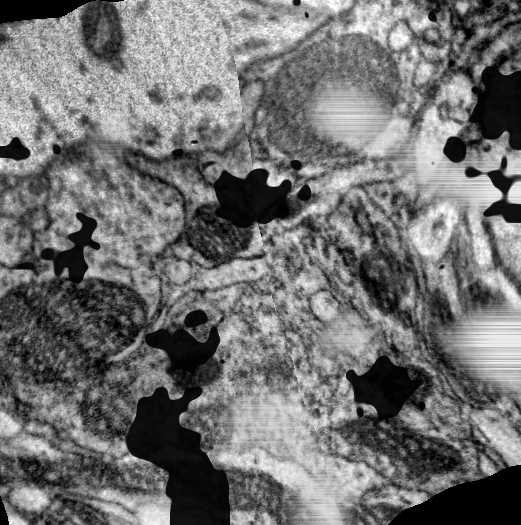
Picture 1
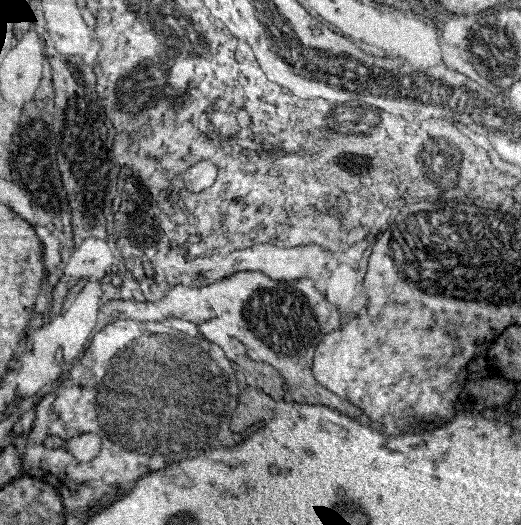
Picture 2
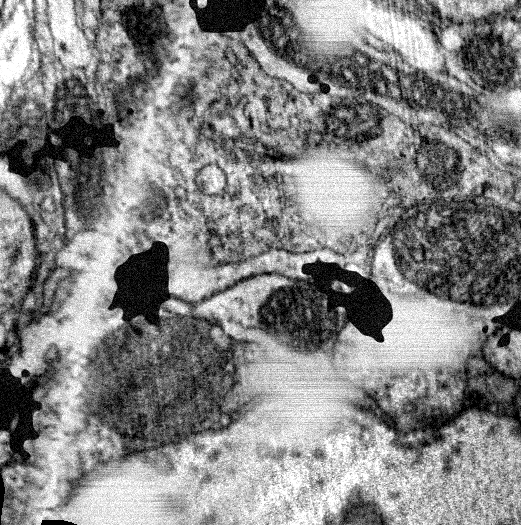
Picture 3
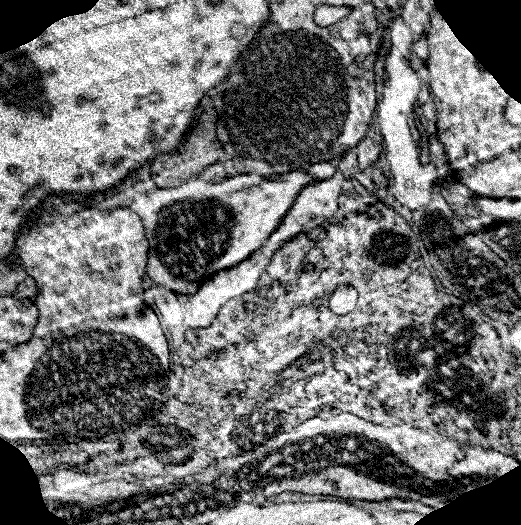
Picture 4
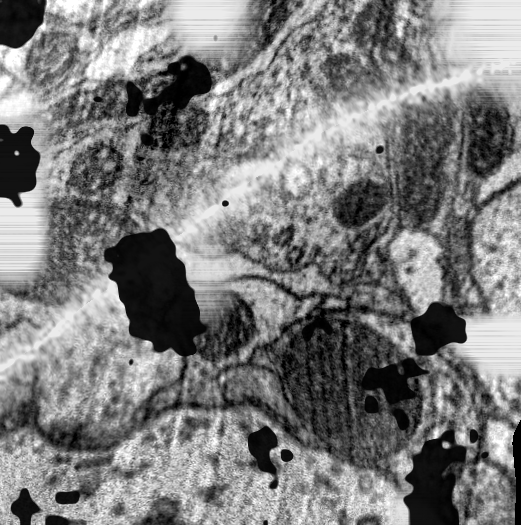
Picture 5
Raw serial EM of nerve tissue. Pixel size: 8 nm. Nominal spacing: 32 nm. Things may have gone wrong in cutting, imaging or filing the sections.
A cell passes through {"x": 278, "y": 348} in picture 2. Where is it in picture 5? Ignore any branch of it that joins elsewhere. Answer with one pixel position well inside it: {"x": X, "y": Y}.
{"x": 214, "y": 326}

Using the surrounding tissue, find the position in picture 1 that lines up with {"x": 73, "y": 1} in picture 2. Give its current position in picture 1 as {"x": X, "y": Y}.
{"x": 497, "y": 447}

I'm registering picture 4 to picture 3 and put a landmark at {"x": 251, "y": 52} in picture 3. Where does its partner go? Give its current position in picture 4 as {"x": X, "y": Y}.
{"x": 372, "y": 423}

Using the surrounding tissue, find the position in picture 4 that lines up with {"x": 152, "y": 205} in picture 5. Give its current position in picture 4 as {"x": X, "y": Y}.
{"x": 194, "y": 387}

